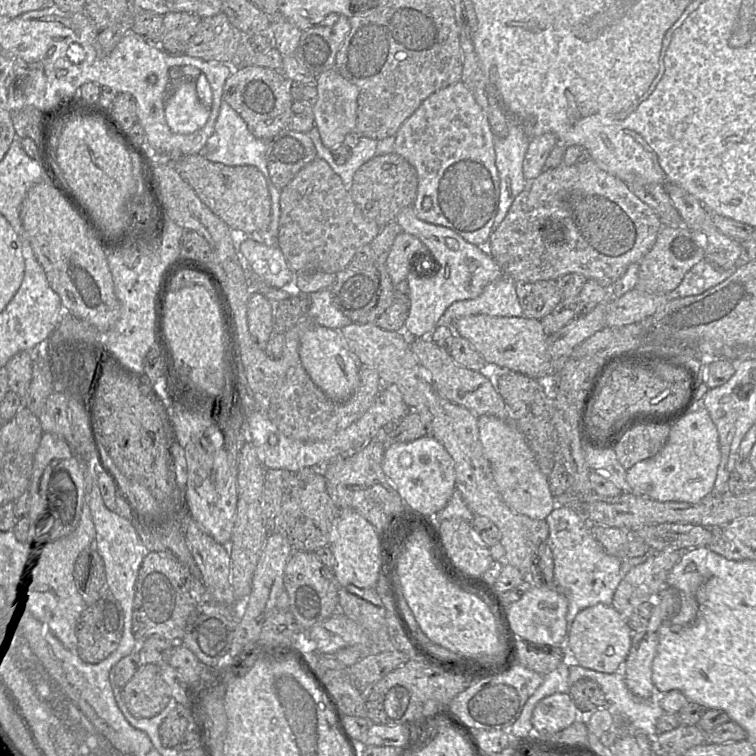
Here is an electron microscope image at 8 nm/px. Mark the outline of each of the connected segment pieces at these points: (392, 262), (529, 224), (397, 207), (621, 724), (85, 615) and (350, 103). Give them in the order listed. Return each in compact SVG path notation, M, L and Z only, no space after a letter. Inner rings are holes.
M402 231L395 238L385 266L394 286L403 280L407 280L408 274L412 270L418 270L418 254L427 254L425 245L415 236Z
M588 159L582 163L572 166L559 165L550 170L544 170L537 178L526 183L524 190L514 199L505 218L500 225L491 233L487 242L486 250L502 269L504 276L516 284L532 283L542 280L557 280L558 278L577 273L587 280L594 279L601 286L611 288L616 281L626 272L628 267L634 263L640 263L643 257L650 251L656 242L657 236L662 228L662 223L654 210L640 200L619 178L602 170L593 160Z
M392 152L375 155L354 174L350 195L361 214L374 221L379 227L395 221L399 212L412 206L418 189L415 168L402 156Z
M625 662L611 674L598 672L584 668L580 665L573 665L569 670L569 686L582 679L590 679L599 684L609 703L609 712L614 717L614 727L618 727L621 733L645 733L652 743L658 734L656 727L658 719L664 714L660 705L660 697L652 695L648 699L635 696L627 687L625 682Z
M107 590L82 612L76 626L77 654L83 662L97 664L118 647L124 615L118 601Z
M334 68L322 72L316 78L317 100L313 106L314 124L322 143L333 149L344 144L347 134L355 131L357 122L358 87L342 77Z

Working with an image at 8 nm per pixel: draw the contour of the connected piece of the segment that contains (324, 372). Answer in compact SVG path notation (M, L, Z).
M314 324L301 337L299 356L313 383L331 400L344 402L358 387L362 363L350 350L341 331Z

